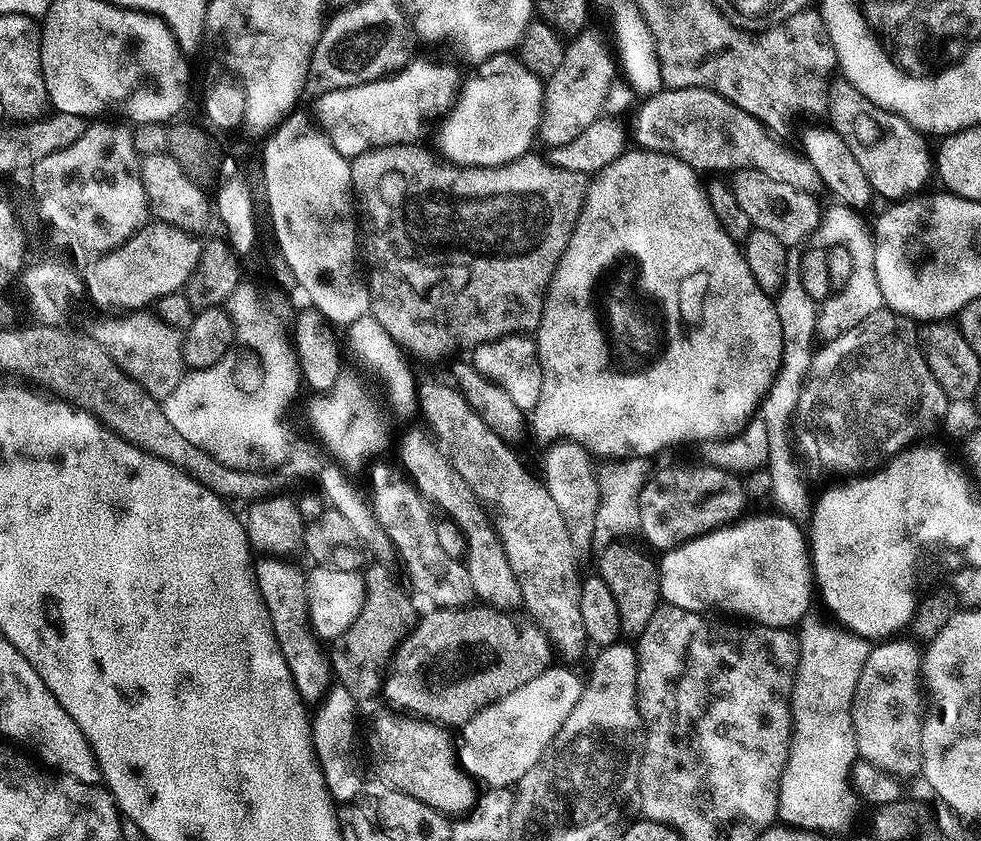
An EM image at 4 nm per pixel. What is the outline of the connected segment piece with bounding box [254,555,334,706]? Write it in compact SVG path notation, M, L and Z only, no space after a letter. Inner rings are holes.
M265 555L255 561L256 585L262 594L262 602L270 614L270 622L274 626L274 638L278 638L278 650L282 650L282 658L286 658L286 666L290 666L290 678L294 678L294 686L298 694L309 705L319 705L330 692L334 684L334 673L329 661L320 653L321 645L312 630L312 619L308 613L308 578L305 569L291 564L293 561L279 556Z

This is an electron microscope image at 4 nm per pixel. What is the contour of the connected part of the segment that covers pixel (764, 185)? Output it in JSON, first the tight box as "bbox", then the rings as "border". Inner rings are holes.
{"bbox":[731,171,822,246],"border":[[[754,171],[737,175],[731,181],[731,186],[734,198],[738,198],[738,203],[742,206],[743,212],[750,217],[753,228],[766,230],[766,234],[774,234],[774,238],[778,238],[778,242],[785,246],[802,243],[808,235],[811,237],[820,225],[822,205],[820,206],[815,200],[817,197],[811,192],[786,186],[786,182],[778,182]]]}

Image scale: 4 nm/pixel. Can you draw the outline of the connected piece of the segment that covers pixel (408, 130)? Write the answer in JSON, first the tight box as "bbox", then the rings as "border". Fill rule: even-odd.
{"bbox":[314,58,462,158],"border":[[[413,58],[400,71],[385,76],[382,80],[366,82],[362,86],[315,97],[314,116],[330,138],[330,142],[334,142],[334,150],[338,150],[338,154],[343,156],[355,158],[368,152],[375,152],[379,148],[415,145],[417,143],[415,140],[423,138],[424,127],[431,120],[439,121],[455,105],[461,88],[462,77],[460,78],[460,72],[454,65]]]}

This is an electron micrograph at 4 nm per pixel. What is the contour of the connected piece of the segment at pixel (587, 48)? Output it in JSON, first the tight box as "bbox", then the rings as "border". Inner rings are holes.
{"bbox":[539,30,618,148],"border":[[[585,30],[571,37],[564,50],[562,66],[547,77],[544,86],[544,123],[539,139],[545,140],[548,148],[574,142],[574,138],[605,115],[604,107],[609,107],[612,90],[618,80],[618,60],[613,50],[608,49],[603,34],[592,31]]]}

